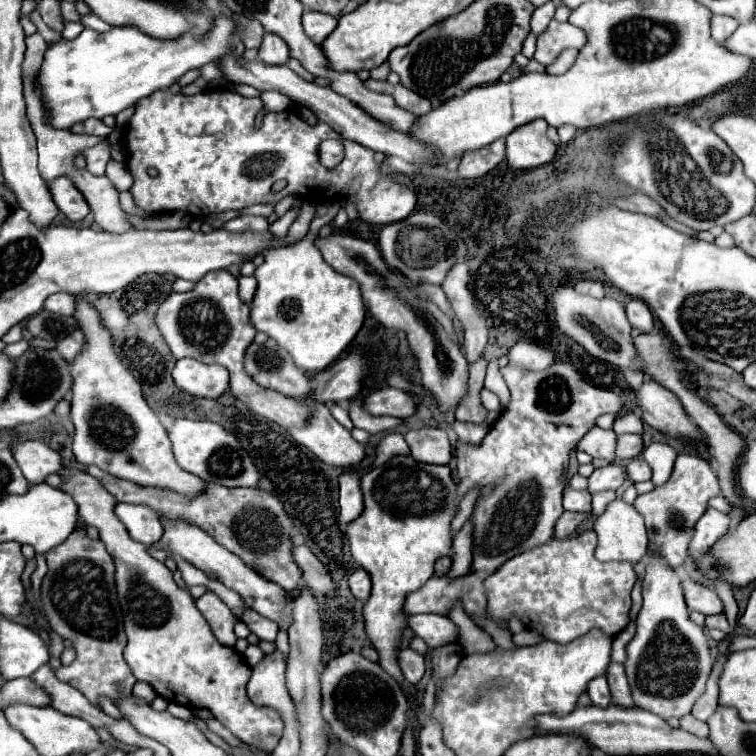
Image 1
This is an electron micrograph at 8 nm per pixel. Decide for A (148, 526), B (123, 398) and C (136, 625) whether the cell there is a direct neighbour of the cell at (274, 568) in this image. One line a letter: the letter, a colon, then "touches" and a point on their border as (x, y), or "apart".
A: touches (144, 504)
B: touches (146, 485)
C: touches (102, 485)

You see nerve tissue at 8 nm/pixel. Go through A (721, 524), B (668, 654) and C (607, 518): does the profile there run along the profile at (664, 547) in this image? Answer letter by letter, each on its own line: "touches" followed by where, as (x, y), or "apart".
A: touches (693, 533)
B: touches (664, 560)
C: touches (644, 525)

